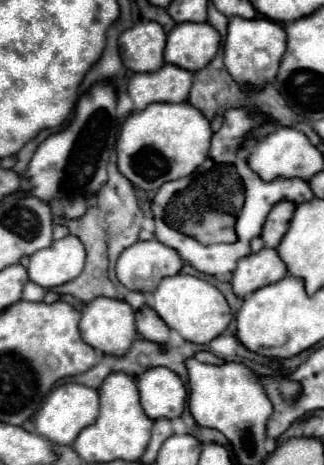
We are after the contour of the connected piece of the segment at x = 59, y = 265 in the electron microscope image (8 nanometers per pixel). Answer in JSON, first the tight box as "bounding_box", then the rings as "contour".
{"bounding_box":[27,236,85,288],"contour":[[[65,236],[61,240],[55,240],[49,248],[43,248],[43,250],[35,252],[29,258],[27,272],[29,272],[29,280],[39,284],[41,288],[55,288],[55,286],[61,286],[61,284],[71,282],[73,278],[77,278],[81,274],[81,270],[83,270],[83,264],[85,264],[83,244],[75,236]]]}

